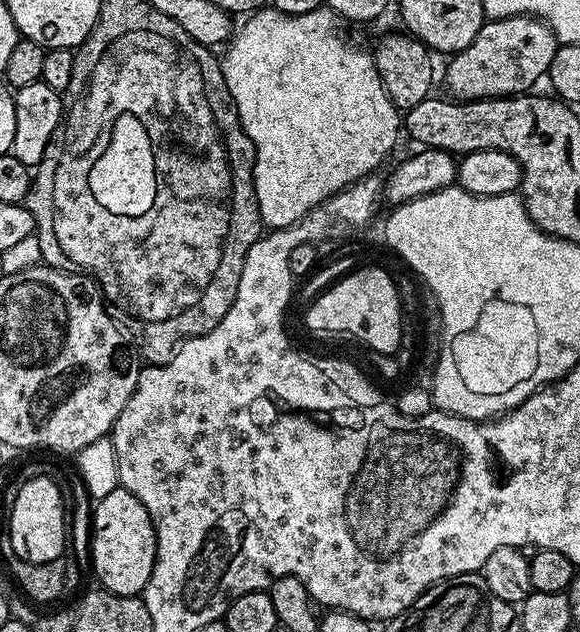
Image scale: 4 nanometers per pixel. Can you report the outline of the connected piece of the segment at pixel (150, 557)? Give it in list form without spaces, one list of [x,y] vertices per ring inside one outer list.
[[[117,487],[104,498],[98,499],[94,507],[94,573],[98,576],[97,584],[116,595],[139,596],[152,575],[156,559],[156,535],[144,503],[140,503],[140,499],[136,499],[136,495],[127,489]]]

